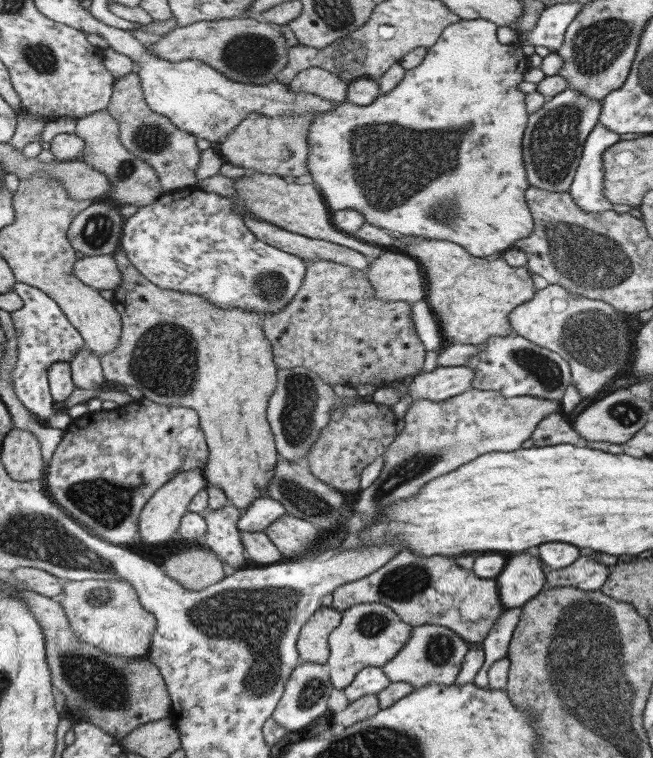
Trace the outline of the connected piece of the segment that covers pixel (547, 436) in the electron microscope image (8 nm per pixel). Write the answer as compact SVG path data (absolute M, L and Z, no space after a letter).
M561 413L548 414L537 423L530 437L533 447L554 446L555 444L576 445L578 438L572 425L563 420Z

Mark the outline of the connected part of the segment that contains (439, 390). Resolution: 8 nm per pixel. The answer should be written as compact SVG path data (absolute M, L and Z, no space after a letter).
M464 365L435 367L414 375L407 392L415 400L439 402L469 389L473 375L473 371Z

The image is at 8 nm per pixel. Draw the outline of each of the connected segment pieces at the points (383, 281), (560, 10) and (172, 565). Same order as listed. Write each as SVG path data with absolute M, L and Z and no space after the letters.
M385 252L369 261L364 271L379 300L417 302L426 294L422 269L411 256Z
M581 2L559 3L557 6L545 7L539 14L535 27L526 34L519 35L519 44L529 43L534 46L545 46L549 52L561 46L567 26L577 17L584 4Z
M185 547L176 554L167 557L161 566L165 575L188 590L201 590L219 582L227 569L218 556L204 547Z

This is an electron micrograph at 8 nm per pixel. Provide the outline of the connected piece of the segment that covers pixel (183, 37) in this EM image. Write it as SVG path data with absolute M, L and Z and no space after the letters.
M234 18L198 21L171 29L154 44L150 52L167 61L195 59L220 72L228 80L257 86L273 82L286 63L286 44L278 26L260 19Z

